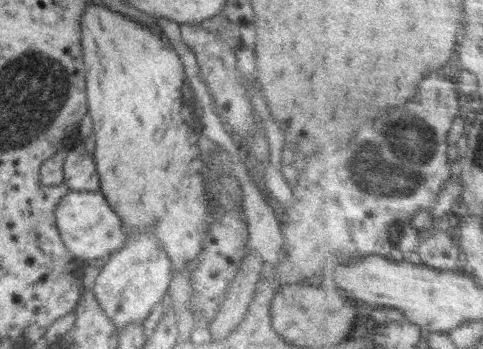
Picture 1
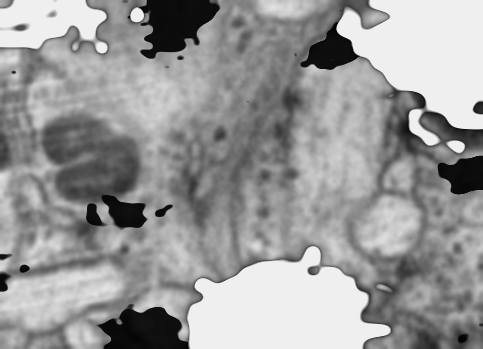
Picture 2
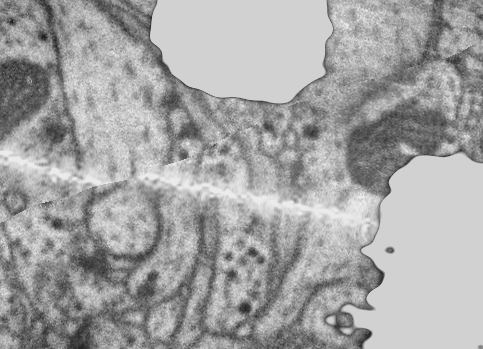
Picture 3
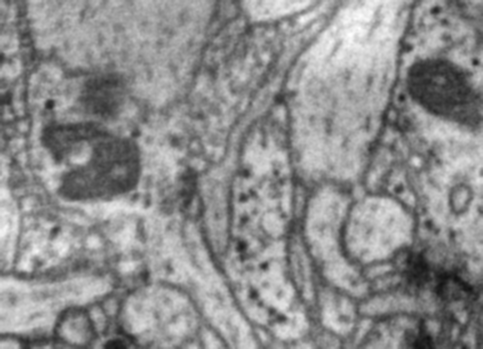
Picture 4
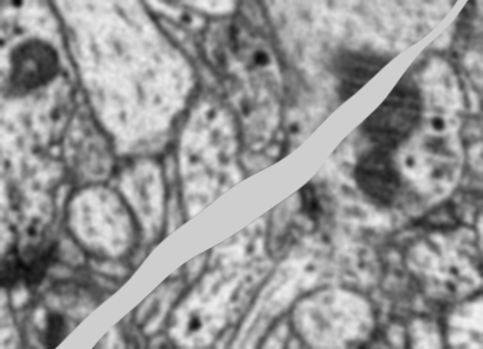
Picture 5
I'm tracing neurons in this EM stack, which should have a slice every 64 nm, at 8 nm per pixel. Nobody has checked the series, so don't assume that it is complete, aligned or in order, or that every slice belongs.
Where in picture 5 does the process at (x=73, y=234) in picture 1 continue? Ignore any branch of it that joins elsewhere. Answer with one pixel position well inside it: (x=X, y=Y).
(x=98, y=217)

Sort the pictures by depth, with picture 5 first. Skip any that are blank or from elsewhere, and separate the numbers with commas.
5, 4, 3, 2, 1

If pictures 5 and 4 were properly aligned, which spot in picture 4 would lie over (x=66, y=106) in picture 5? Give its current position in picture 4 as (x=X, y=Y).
(x=402, y=119)

